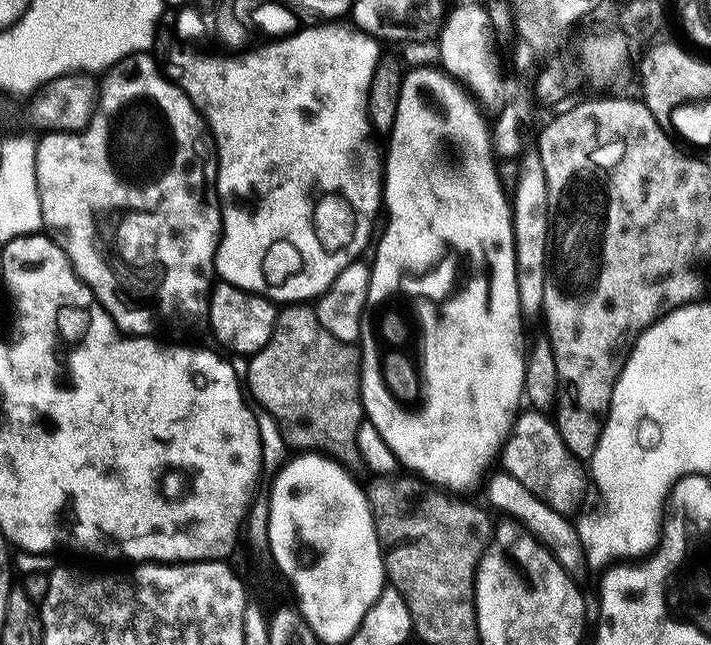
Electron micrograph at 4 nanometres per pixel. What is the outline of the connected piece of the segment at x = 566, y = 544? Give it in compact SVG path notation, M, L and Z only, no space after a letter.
M493 471L487 480L489 502L498 511L505 512L509 521L522 526L524 531L535 536L570 574L577 574L576 572L586 568L586 549L582 543L581 533L575 523L571 524L568 521L571 519L565 513L555 512L546 502L542 502L530 490L526 490L526 486L522 486L522 482L518 482L518 478L514 478L509 472Z

